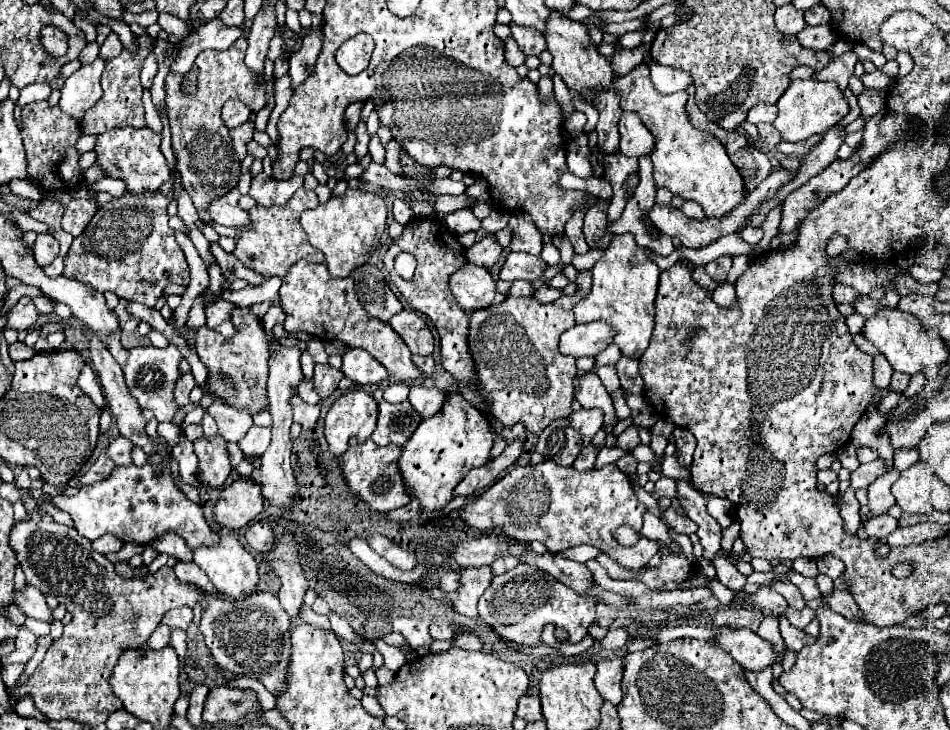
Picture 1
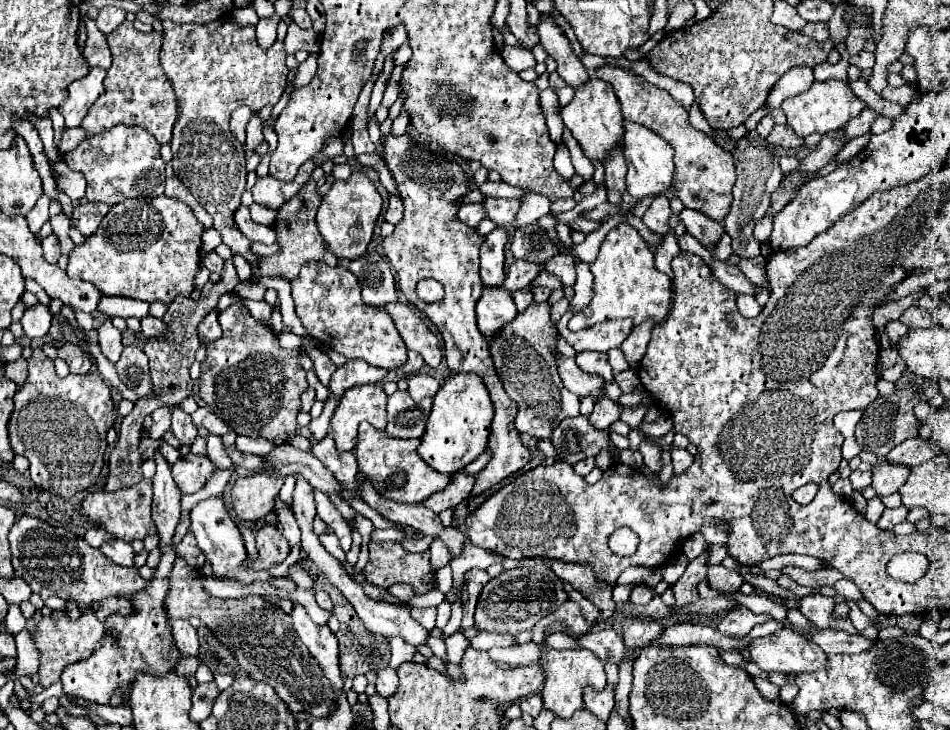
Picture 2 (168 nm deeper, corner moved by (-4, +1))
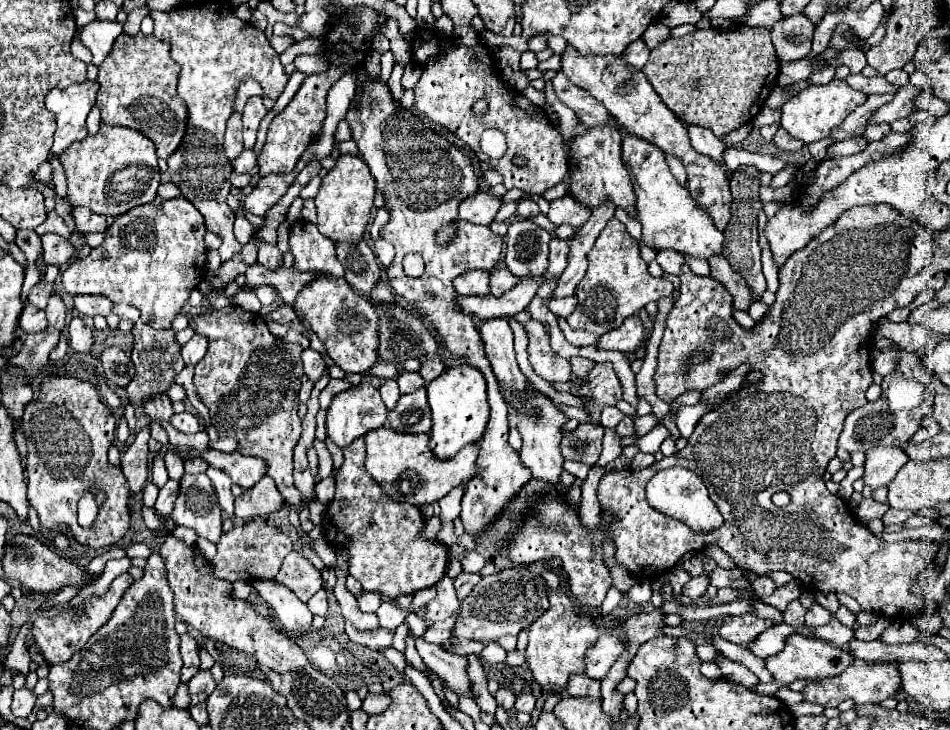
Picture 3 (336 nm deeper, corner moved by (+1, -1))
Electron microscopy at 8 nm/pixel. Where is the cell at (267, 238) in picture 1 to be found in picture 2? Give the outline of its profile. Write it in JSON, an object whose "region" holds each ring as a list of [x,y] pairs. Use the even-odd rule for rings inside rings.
{"region":[[[308,181],[306,187],[302,187],[298,191],[298,195],[294,195],[288,203],[284,203],[278,209],[278,219],[274,223],[274,231],[278,237],[278,243],[282,247],[282,251],[278,255],[272,255],[268,259],[262,259],[260,263],[260,271],[262,275],[268,277],[280,277],[280,279],[292,279],[300,273],[300,267],[308,261],[326,261],[328,265],[340,265],[340,259],[336,259],[336,255],[332,255],[332,251],[328,251],[324,247],[324,239],[320,239],[320,231],[316,227],[316,207],[320,205],[320,197],[316,193],[316,181]]]}

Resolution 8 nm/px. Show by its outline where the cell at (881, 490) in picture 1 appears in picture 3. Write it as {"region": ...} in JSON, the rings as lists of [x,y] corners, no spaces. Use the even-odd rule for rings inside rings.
{"region":[[[879,447],[879,449],[869,449],[867,453],[867,461],[865,461],[865,485],[879,489],[879,487],[887,487],[897,471],[909,461],[909,457],[905,455],[903,449],[899,447]]]}

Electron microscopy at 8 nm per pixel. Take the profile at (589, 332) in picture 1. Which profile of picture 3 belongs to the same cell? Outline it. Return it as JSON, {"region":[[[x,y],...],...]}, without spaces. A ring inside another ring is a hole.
{"region":[[[639,315],[627,317],[619,329],[613,329],[611,333],[605,333],[599,337],[597,347],[599,349],[615,349],[621,353],[635,351],[643,341],[643,323]]]}

